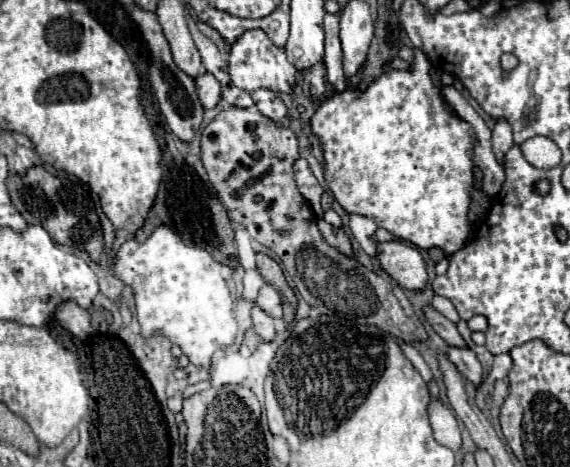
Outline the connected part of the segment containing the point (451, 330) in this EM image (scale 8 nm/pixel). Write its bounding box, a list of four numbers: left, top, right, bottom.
[425,306,467,348]

